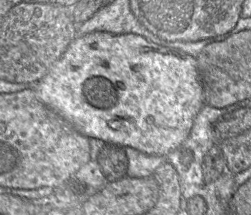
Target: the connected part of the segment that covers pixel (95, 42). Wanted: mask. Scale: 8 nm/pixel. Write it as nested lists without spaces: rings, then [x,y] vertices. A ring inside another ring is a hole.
[[[95,31],[76,36],[33,89],[41,102],[86,137],[132,147],[149,155],[167,156],[179,147],[189,136],[196,115],[205,105],[197,58],[133,33]]]

